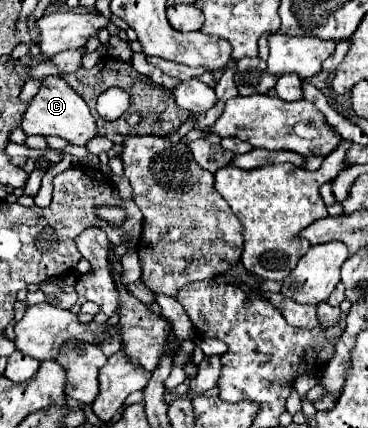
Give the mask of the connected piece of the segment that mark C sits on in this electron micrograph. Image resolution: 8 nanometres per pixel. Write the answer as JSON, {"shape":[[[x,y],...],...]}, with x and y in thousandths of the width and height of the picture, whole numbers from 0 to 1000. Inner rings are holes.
{"shape":[[[149,178],[117,187],[111,210],[79,238],[57,299],[73,318],[90,318],[90,313],[95,318],[160,318],[209,341],[236,341],[236,332],[264,318],[264,294],[231,234],[171,182],[149,182]]]}

